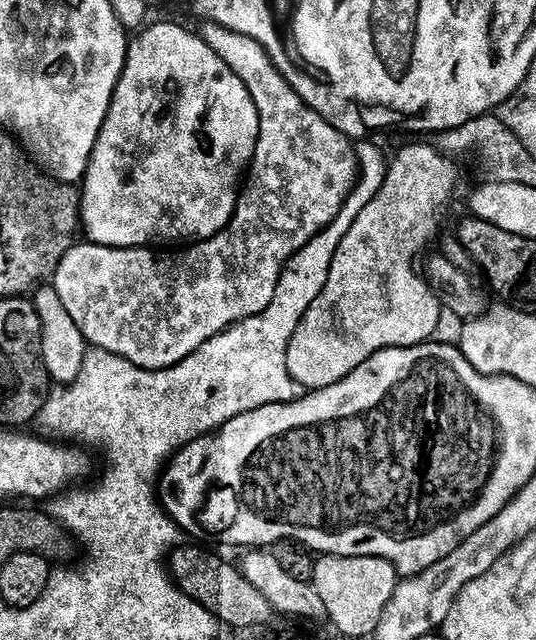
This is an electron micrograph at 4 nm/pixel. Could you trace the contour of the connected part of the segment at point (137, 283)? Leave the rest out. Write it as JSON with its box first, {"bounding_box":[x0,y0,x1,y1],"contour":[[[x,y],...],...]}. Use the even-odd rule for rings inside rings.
{"bounding_box":[54,23,358,369],"contour":[[[208,23],[203,27],[205,28],[202,29],[204,42],[211,47],[214,55],[218,55],[218,59],[222,59],[232,68],[234,75],[238,75],[238,79],[242,79],[242,83],[246,83],[246,91],[250,91],[250,99],[254,99],[254,107],[258,107],[258,119],[260,120],[260,134],[256,138],[256,153],[252,156],[246,180],[236,198],[236,210],[231,223],[209,241],[197,241],[191,247],[185,248],[188,249],[185,253],[160,253],[157,257],[152,247],[145,248],[143,251],[117,251],[105,245],[76,243],[58,263],[54,274],[54,282],[56,281],[54,290],[62,299],[62,304],[66,307],[66,314],[74,319],[74,323],[77,324],[87,344],[110,351],[143,369],[168,369],[171,365],[177,365],[182,359],[186,359],[194,351],[198,351],[198,347],[202,347],[202,343],[214,339],[214,335],[218,335],[224,329],[229,329],[238,321],[245,321],[248,317],[254,317],[262,311],[266,311],[266,307],[270,307],[270,303],[274,299],[274,291],[278,287],[278,279],[282,275],[285,263],[298,250],[306,247],[306,243],[313,241],[339,215],[340,208],[344,205],[344,200],[348,197],[358,177],[358,161],[354,149],[352,153],[353,142],[343,133],[338,132],[330,123],[326,123],[326,119],[322,119],[322,115],[318,115],[313,109],[308,108],[308,104],[294,92],[287,79],[276,70],[276,64],[269,59],[267,51],[262,46],[240,33],[232,33],[226,27],[215,23]]]}

